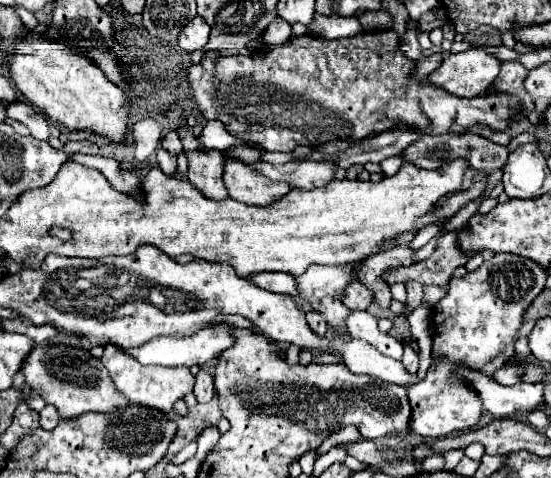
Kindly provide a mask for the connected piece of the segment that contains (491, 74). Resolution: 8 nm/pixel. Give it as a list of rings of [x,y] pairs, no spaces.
[[[486,46],[470,48],[470,50],[460,52],[460,54],[450,54],[426,80],[448,90],[454,96],[460,96],[460,98],[474,98],[474,96],[488,92],[490,84],[496,80],[498,72],[500,72],[502,62],[494,54],[488,54],[484,48]]]

